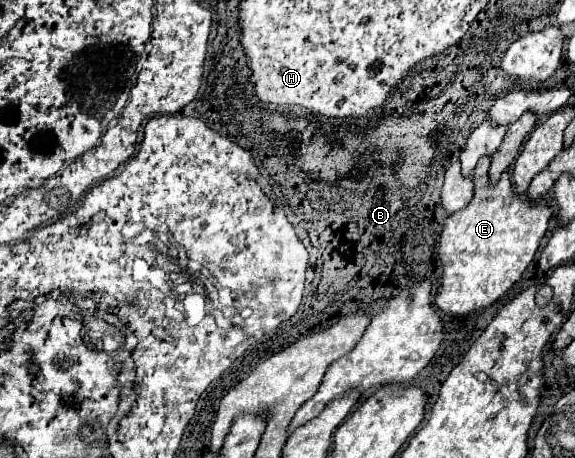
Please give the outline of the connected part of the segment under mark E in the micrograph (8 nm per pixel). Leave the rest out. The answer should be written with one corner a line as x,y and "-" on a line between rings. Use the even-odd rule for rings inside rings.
489,157
479,159
473,171
475,193
471,203
447,217
439,237
439,261
443,267
435,305
447,315
469,315
493,305
505,295
533,261
535,251
549,227
551,211
545,205
523,201
503,173
497,185
487,183

